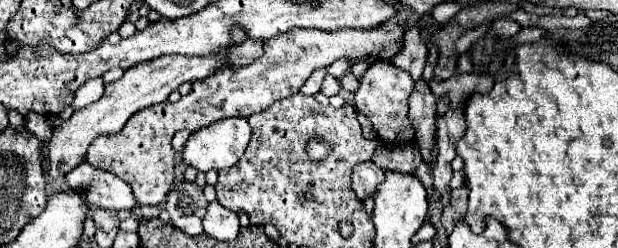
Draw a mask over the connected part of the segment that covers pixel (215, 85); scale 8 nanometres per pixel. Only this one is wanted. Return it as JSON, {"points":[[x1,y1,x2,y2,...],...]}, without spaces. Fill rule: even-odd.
{"points":[[387,21,363,31,293,29,283,35,271,37,263,41,265,53,253,63,237,69,225,67,223,71,217,71,207,79,195,81,191,93,181,97,177,103,163,101,159,105,151,105,151,109,143,109,143,113,135,113,135,117,127,121,121,133,97,137,89,145,85,161,123,179,133,189,135,201,139,205,159,205,161,201,165,201,175,181,175,151,171,147,171,139,177,131,187,129,189,133,195,133,197,129,203,129,223,117,249,117,251,113,265,111,275,101,299,93,299,89,315,69,327,69,341,57,351,63,365,57,391,61,399,51,403,51,405,27,405,23]]}

